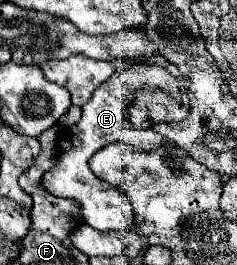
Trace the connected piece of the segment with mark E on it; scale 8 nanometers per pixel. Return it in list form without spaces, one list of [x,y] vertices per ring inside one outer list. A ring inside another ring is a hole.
[[[147,63],[131,65],[125,71],[115,71],[111,77],[117,77],[117,79],[107,79],[103,85],[99,85],[95,89],[91,101],[87,105],[83,105],[83,115],[81,115],[79,123],[75,123],[69,129],[63,129],[61,139],[59,139],[57,161],[41,177],[43,189],[51,191],[51,195],[55,195],[55,197],[73,199],[75,203],[79,203],[85,223],[99,229],[99,231],[129,229],[135,223],[135,213],[133,213],[133,205],[131,205],[129,197],[119,187],[113,187],[111,183],[99,179],[89,167],[89,159],[99,149],[103,149],[109,143],[121,143],[121,145],[129,145],[129,147],[143,149],[143,151],[153,151],[157,147],[163,147],[165,149],[165,163],[169,167],[181,169],[181,165],[171,159],[173,147],[169,143],[165,143],[159,133],[155,133],[153,129],[135,129],[135,127],[131,127],[129,117],[127,117],[127,109],[129,109],[131,101],[135,101],[137,91],[153,85],[153,87],[167,91],[167,95],[175,97],[175,95],[181,95],[179,79],[175,79],[167,69],[157,67],[157,65],[147,65]]]

